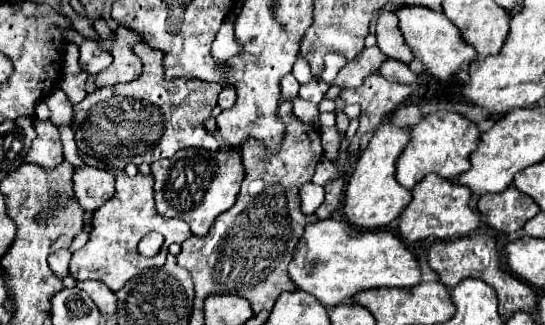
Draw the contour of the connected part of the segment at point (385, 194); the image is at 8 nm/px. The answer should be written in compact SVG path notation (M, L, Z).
M386 120L374 130L368 146L364 148L364 152L356 162L354 172L348 178L346 198L344 198L344 214L348 222L364 230L366 228L372 230L388 226L402 214L402 210L408 206L412 198L412 192L408 188L402 188L402 184L396 180L396 160L408 142L410 142L408 126L400 128L390 120Z

